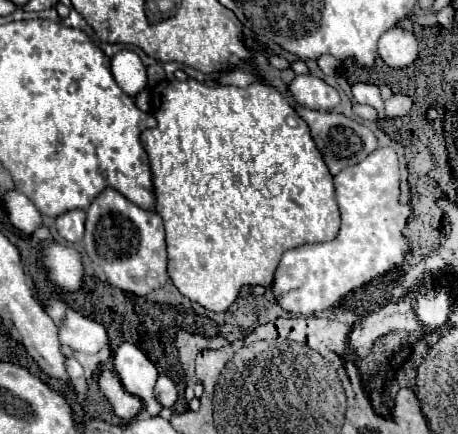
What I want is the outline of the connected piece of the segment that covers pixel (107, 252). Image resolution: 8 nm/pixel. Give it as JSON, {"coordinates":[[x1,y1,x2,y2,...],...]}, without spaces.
{"coordinates":[[105,188,89,206,85,220,85,252,99,264,109,284,137,294,147,296,167,284,167,248,165,248,165,226,155,210,139,208,129,202,123,194,113,188]]}

